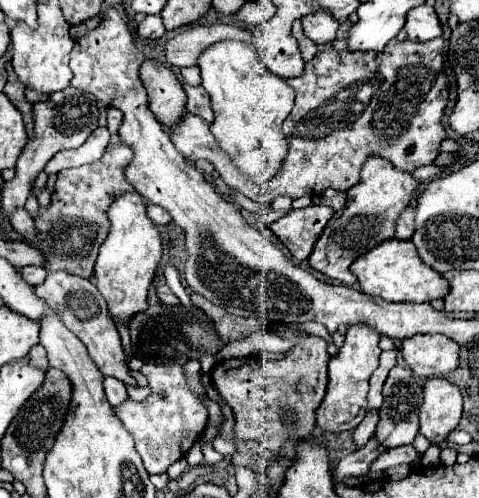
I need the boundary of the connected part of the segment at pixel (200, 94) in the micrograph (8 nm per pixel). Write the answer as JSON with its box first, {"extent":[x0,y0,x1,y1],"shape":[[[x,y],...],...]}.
{"extent":[182,84,214,124],"shape":[[[182,84],[184,90],[186,90],[186,110],[188,114],[194,114],[194,116],[200,116],[202,120],[206,120],[208,124],[214,122],[214,112],[210,108],[210,98],[208,98],[208,92],[202,88],[202,86],[190,86],[190,84]]]}

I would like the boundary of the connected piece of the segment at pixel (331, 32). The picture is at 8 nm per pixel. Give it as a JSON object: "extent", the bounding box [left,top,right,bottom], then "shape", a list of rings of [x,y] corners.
{"extent":[302,12,338,44],"shape":[[[316,12],[302,20],[304,36],[310,38],[314,44],[330,44],[336,38],[338,22],[324,12]]]}

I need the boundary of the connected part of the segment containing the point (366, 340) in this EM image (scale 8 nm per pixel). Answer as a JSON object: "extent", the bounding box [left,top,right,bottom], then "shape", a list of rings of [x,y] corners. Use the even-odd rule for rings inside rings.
{"extent":[316,324,380,432],"shape":[[[364,324],[348,326],[346,330],[346,340],[340,352],[330,358],[328,362],[328,392],[326,398],[316,412],[316,424],[322,426],[328,432],[346,432],[354,430],[366,416],[366,394],[368,394],[368,380],[372,372],[378,366],[378,356],[380,356],[380,346],[378,346],[380,334]]]}

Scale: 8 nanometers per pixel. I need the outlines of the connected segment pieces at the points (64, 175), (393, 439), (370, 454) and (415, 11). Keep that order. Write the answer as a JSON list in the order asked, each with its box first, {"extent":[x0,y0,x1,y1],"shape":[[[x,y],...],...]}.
[{"extent":[24,108,134,278],"shape":[[[108,108],[108,130],[112,138],[104,150],[104,156],[98,162],[62,170],[58,174],[50,206],[40,208],[38,216],[34,216],[34,226],[38,232],[36,240],[24,240],[24,242],[28,242],[30,246],[34,246],[44,254],[46,272],[68,270],[68,274],[92,278],[98,250],[106,240],[110,228],[108,208],[124,192],[134,191],[122,174],[126,162],[130,162],[130,150],[124,148],[116,138],[116,128],[120,126],[120,118],[122,112],[118,108]]]},{"extent":[376,364,424,448],"shape":[[[396,364],[384,382],[382,394],[384,394],[384,404],[380,408],[380,422],[376,428],[376,438],[380,438],[382,446],[386,448],[412,444],[414,436],[418,434],[418,410],[424,398],[420,380],[414,378],[414,374],[408,368],[402,368],[400,364]]]},{"extent":[334,436,382,482],"shape":[[[372,436],[370,442],[364,448],[360,448],[360,450],[356,450],[356,452],[352,452],[346,458],[340,460],[340,464],[336,466],[336,472],[334,472],[334,480],[340,482],[346,476],[362,476],[362,474],[366,474],[370,464],[380,456],[380,452],[382,452],[382,446]]]},{"extent":[404,4,442,42],"shape":[[[428,4],[416,6],[408,12],[404,30],[408,32],[408,38],[412,38],[416,42],[428,42],[428,40],[438,38],[442,34],[440,20],[438,20],[434,8]]]}]

